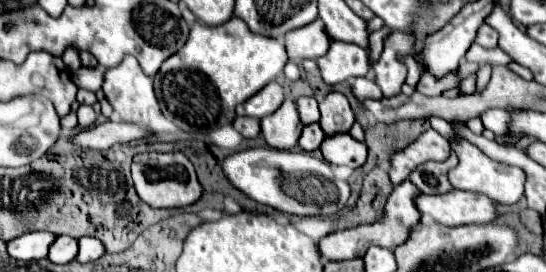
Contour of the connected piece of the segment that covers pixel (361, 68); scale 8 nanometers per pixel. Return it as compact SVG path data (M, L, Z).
M331 42L329 52L317 60L325 84L335 86L349 78L367 76L369 54L365 48L349 42Z

